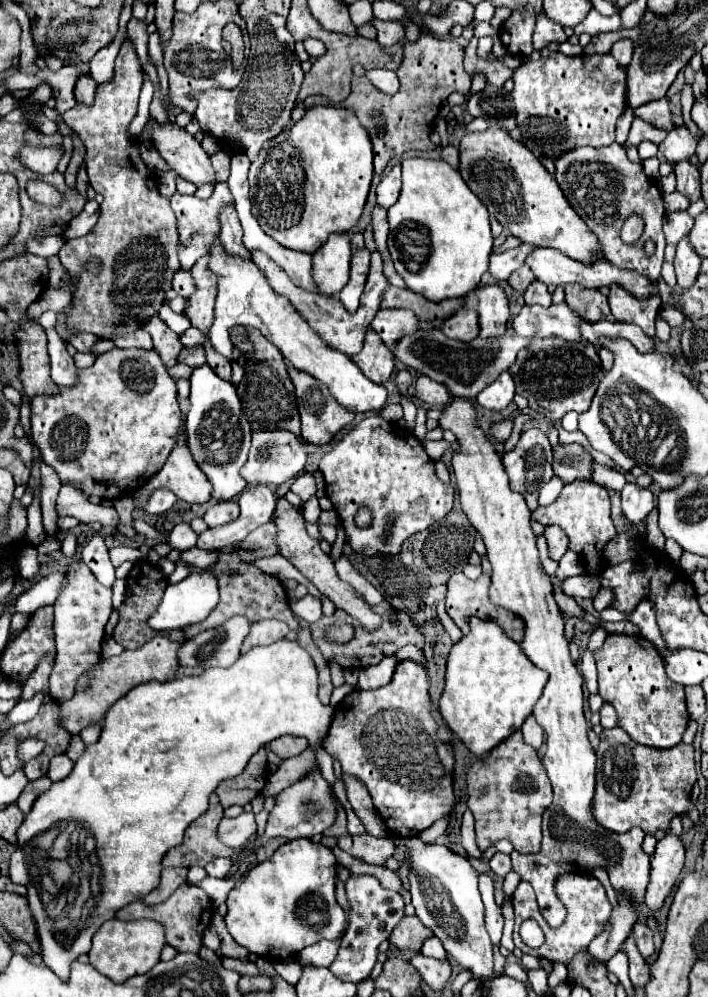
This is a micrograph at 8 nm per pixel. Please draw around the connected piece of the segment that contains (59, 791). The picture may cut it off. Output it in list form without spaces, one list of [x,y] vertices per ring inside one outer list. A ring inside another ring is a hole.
[[[283,638],[269,646],[251,648],[249,652],[241,654],[239,660],[229,668],[209,668],[199,676],[179,676],[169,682],[145,682],[141,686],[135,686],[125,698],[117,700],[111,706],[103,720],[101,738],[93,746],[85,748],[83,756],[75,762],[73,772],[65,780],[55,782],[37,798],[31,812],[25,816],[23,824],[17,830],[19,842],[17,850],[11,854],[9,876],[15,884],[23,884],[29,890],[29,910],[37,926],[41,958],[45,966],[49,966],[61,980],[69,978],[69,964],[77,960],[77,956],[89,952],[91,938],[99,926],[115,918],[117,910],[135,900],[141,900],[159,884],[163,854],[169,848],[181,844],[185,828],[207,810],[209,794],[219,786],[219,782],[241,774],[251,756],[261,746],[287,734],[305,736],[309,744],[317,746],[317,764],[323,778],[335,786],[333,760],[321,748],[321,738],[329,730],[333,708],[325,708],[319,702],[317,690],[319,680],[313,658],[299,646],[299,642]],[[62,821],[83,822],[87,829],[93,830],[97,838],[97,857],[103,870],[103,892],[95,904],[95,910],[89,908],[89,914],[93,912],[91,918],[63,918],[63,922],[52,923],[45,914],[38,888],[31,884],[23,846],[29,843],[29,838],[35,838],[39,832],[45,832],[45,828],[52,828]]]

